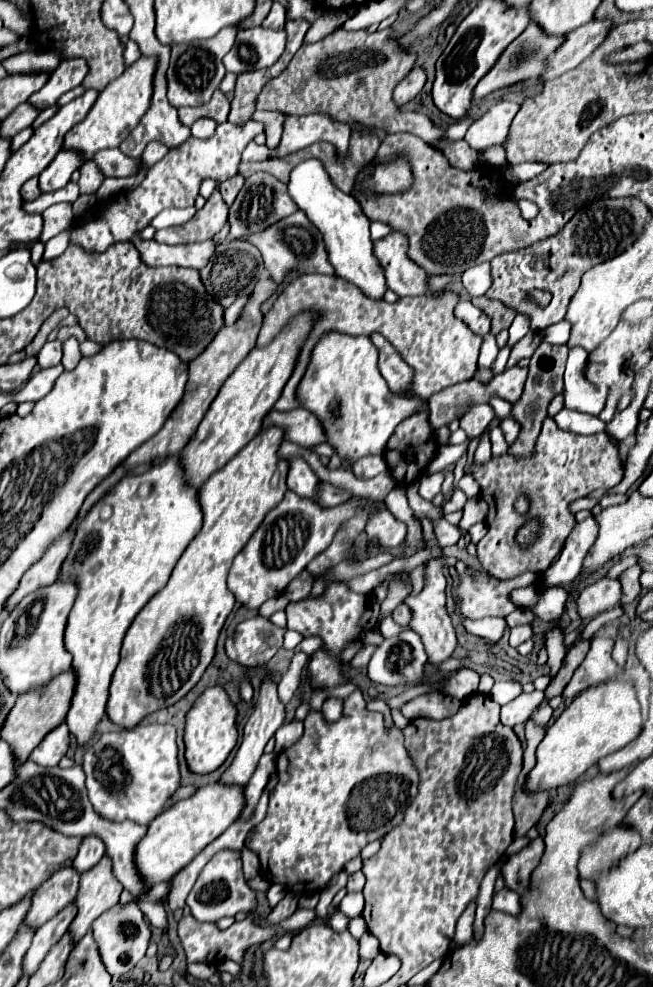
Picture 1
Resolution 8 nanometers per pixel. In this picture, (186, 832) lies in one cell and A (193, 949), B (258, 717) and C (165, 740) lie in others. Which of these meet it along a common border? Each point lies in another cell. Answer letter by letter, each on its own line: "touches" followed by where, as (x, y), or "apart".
A: apart
B: touches (231, 783)
C: touches (153, 818)

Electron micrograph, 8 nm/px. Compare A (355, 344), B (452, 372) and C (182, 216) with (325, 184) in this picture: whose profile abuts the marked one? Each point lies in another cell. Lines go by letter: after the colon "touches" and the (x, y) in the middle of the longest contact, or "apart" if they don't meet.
A: apart
B: touches (357, 287)
C: apart

